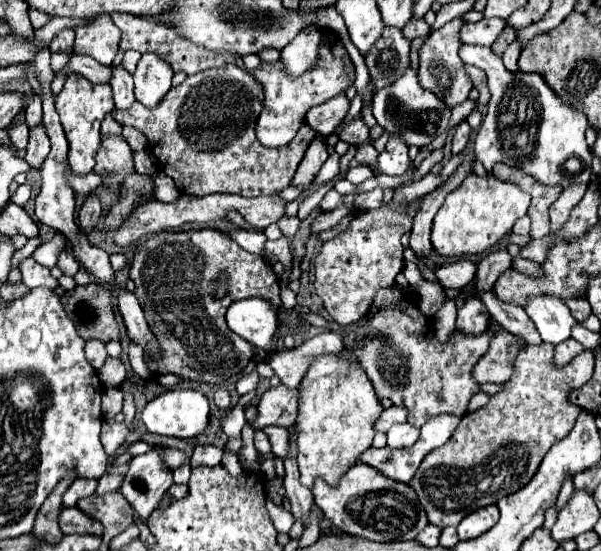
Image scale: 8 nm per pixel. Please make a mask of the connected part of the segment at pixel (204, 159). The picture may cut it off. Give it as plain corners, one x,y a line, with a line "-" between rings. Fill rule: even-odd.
226,65
188,75
186,81
172,87
154,109
146,109
136,101
128,111
114,109
112,115
120,125
132,125
146,135
160,171
174,179
180,193
194,197
212,193
258,197
270,195
270,191
282,191
290,185
310,141
316,137
316,133
304,125
286,147
266,149
254,135
254,123
260,111
260,83
246,69
-
214,99
220,101
220,107
214,107

